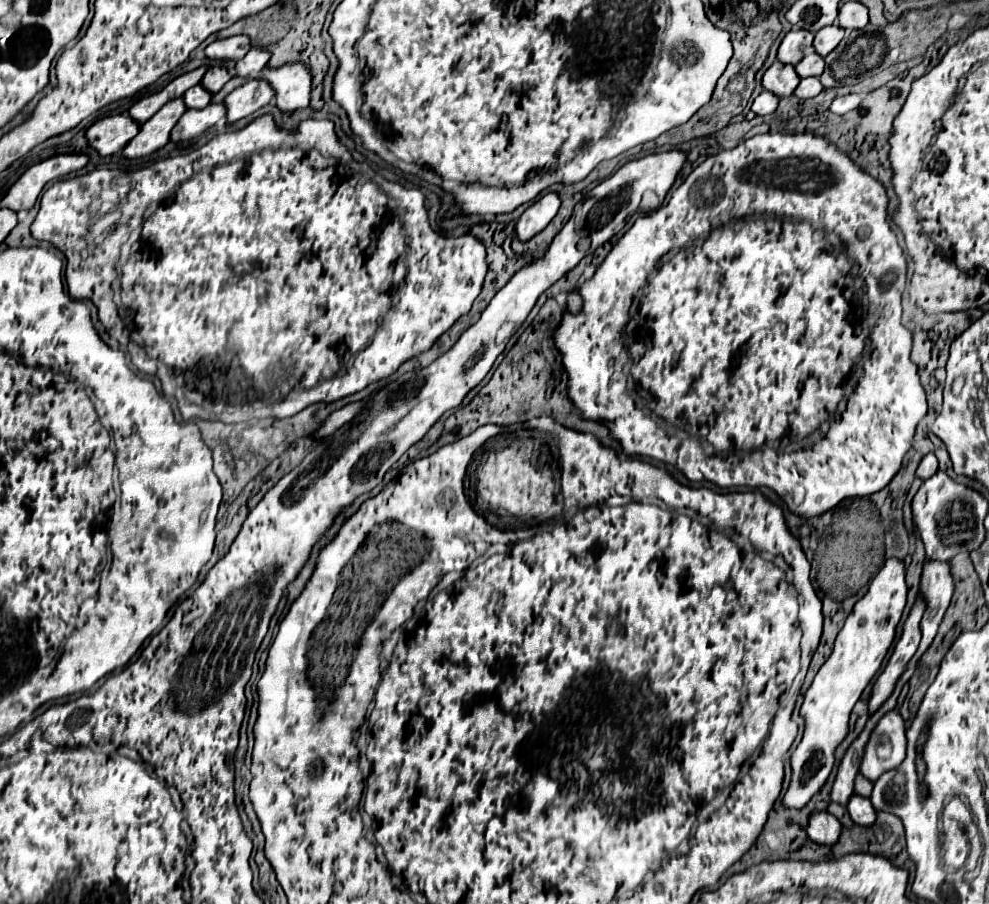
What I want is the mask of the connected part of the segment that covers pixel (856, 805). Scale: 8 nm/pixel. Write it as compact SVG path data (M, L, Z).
M853 795L851 801L849 801L849 807L847 807L851 819L861 825L861 827L869 827L873 825L873 821L877 819L877 811L873 809L871 801L865 799L865 797L859 797L859 795Z

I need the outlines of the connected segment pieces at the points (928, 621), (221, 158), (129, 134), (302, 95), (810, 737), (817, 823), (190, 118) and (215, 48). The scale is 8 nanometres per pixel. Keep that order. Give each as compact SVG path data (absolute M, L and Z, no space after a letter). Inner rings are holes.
M927 561L923 567L921 575L921 593L927 599L927 611L921 621L921 631L923 639L917 649L917 653L925 653L931 641L937 635L937 629L943 621L943 615L947 607L951 605L953 597L953 575L949 569L949 563L939 563L939 561Z
M271 113L253 119L247 127L239 131L217 135L202 147L189 153L159 159L143 169L128 172L119 169L95 169L87 175L57 181L41 197L41 209L31 225L31 235L39 241L49 241L59 251L63 251L63 255L67 257L65 277L67 277L69 293L77 299L93 301L99 313L99 321L103 323L107 333L119 345L125 347L125 351L131 355L131 363L137 369L145 371L145 369L155 369L149 365L151 363L155 365L157 361L157 377L161 379L163 393L173 395L179 401L179 411L183 419L199 417L199 419L223 421L223 423L239 423L247 419L265 419L265 417L277 417L277 419L293 417L303 407L309 407L321 401L323 403L339 401L343 397L363 391L367 385L375 381L381 381L393 375L405 361L417 357L423 351L429 351L431 345L461 315L467 315L471 311L471 305L481 293L483 279L487 273L485 245L477 237L469 233L460 237L446 236L431 229L427 207L425 207L425 195L417 189L405 189L399 183L383 179L365 161L361 163L355 161L349 149L339 141L333 121L303 119L297 133L291 133L275 125ZM151 203L157 203L159 207L145 219L141 237L137 243L131 245L129 259L121 267L121 303L129 311L133 311L133 327L131 327L133 341L131 341L129 329L119 319L117 305L111 299L113 297L111 281L117 277L115 261L119 259L121 245L127 241L133 229L142 226L143 213ZM405 279L407 279L407 291L399 293L401 285L405 285ZM145 353L147 357L153 357L151 363L145 361Z
M111 115L95 121L87 129L87 139L89 145L99 151L99 155L107 157L121 151L137 133L139 133L137 121L133 121L127 115Z
M299 61L285 63L281 67L265 67L263 79L271 83L275 89L275 101L281 111L303 109L311 101L311 81L309 65L301 65Z
M891 557L875 575L867 593L855 603L835 639L833 653L821 665L819 673L805 693L803 705L799 709L799 715L805 721L805 729L801 743L791 755L791 781L781 799L783 807L803 809L811 801L811 797L817 795L827 783L827 777L831 775L831 769L835 765L835 749L841 745L849 731L849 713L861 697L863 689L869 685L871 677L881 667L881 661L895 639L895 627L901 619L905 599L905 565L901 559Z
M813 813L809 819L809 827L807 827L807 835L813 843L821 843L821 845L835 845L835 841L841 835L841 823L829 815L829 813Z
M211 103L205 109L189 109L171 131L171 141L185 141L201 135L209 127L223 121L225 113L227 113L225 103Z
M233 35L233 37L227 37L227 39L219 39L215 43L211 43L207 49L205 49L205 55L209 59L219 59L219 61L225 61L225 59L243 59L251 49L251 41L249 37L245 35Z

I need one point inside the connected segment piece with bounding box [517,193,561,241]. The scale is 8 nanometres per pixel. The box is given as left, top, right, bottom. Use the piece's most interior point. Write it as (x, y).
(536, 218)

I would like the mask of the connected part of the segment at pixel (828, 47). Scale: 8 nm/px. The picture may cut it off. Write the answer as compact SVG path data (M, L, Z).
M833 23L829 27L819 29L819 33L815 35L813 47L821 57L827 57L841 43L841 39L843 39L843 29L837 23Z

